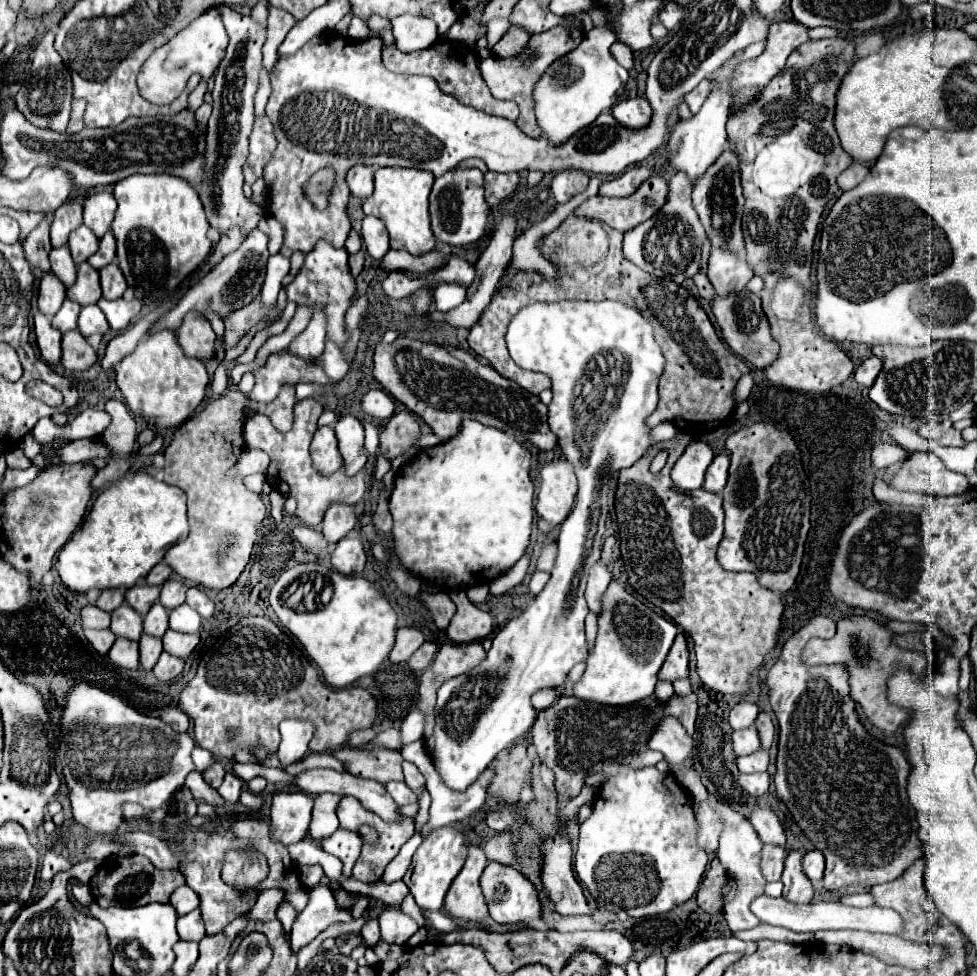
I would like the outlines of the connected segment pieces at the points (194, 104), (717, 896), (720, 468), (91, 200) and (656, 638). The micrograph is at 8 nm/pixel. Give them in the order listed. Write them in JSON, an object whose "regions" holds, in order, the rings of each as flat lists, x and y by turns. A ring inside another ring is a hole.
{"regions":[[[200,80,200,84,192,90,192,94,190,94,190,98,188,98,188,108,190,108,190,110,196,110,196,108,204,102,206,90,208,90,208,82,206,82,206,80]],[[714,858,710,864,710,870,698,890,698,896,696,896,698,906,710,914,720,914,722,912,722,888,726,882,728,882,728,876,726,876,724,868,720,866,718,858]],[[718,454,714,458,714,462,710,464,708,472,706,472,706,480,704,480,704,490,708,492,722,492,724,486,726,486,726,480,728,480,728,466,730,466,730,460,726,454]],[[96,192,84,198,84,224,100,238,108,232,116,212,116,200,112,192]],[[612,580,608,584,608,590,600,602,602,610,598,616,596,644,588,654,588,668,582,680,574,686,574,696,600,704,638,702,654,692,658,670,664,664,678,630,668,618,656,614,652,608,626,592,618,580]]]}

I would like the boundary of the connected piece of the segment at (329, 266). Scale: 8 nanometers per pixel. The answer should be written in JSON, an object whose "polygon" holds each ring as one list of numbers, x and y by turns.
{"polygon":[[320,240,304,260,304,268,300,274,286,286,288,300,296,304,318,306,328,314,328,334,326,340,334,340,338,344,346,342,348,334,344,332,344,312,350,308,356,294,356,280,348,270,348,252,346,248,332,248,332,244]]}

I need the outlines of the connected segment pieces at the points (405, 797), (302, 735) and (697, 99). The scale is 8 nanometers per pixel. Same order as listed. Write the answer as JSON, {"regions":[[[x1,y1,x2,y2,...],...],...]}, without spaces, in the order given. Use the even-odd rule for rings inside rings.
{"regions":[[[388,782,388,784,386,784,386,790,388,790,388,794,392,796,392,800,394,800,398,806,416,802,414,792,412,792,404,782]],[[288,718,280,722,280,734,282,742,278,748,278,760,286,766,292,762,298,762,308,752,308,744,314,736,314,724,310,720,294,720]],[[702,80,690,94,686,94,684,100,686,100,686,104,688,104,688,108,690,108,692,114,696,114,700,110,702,104,710,94,710,86,712,86,710,80]]]}

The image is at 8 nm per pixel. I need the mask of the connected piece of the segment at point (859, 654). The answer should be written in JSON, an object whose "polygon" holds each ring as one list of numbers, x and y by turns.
{"polygon":[[848,616,838,620,836,636,830,640,810,640,804,648,804,660,818,660,820,664,840,664,848,672,850,700,862,710,868,722,878,728,882,734,890,736,898,730,900,724,908,722,912,712,900,708,888,700,888,678,904,668,920,676,924,682,932,682,938,674,938,662,932,654,924,650,908,650,894,644,894,632,888,628,888,622,878,616]]}

